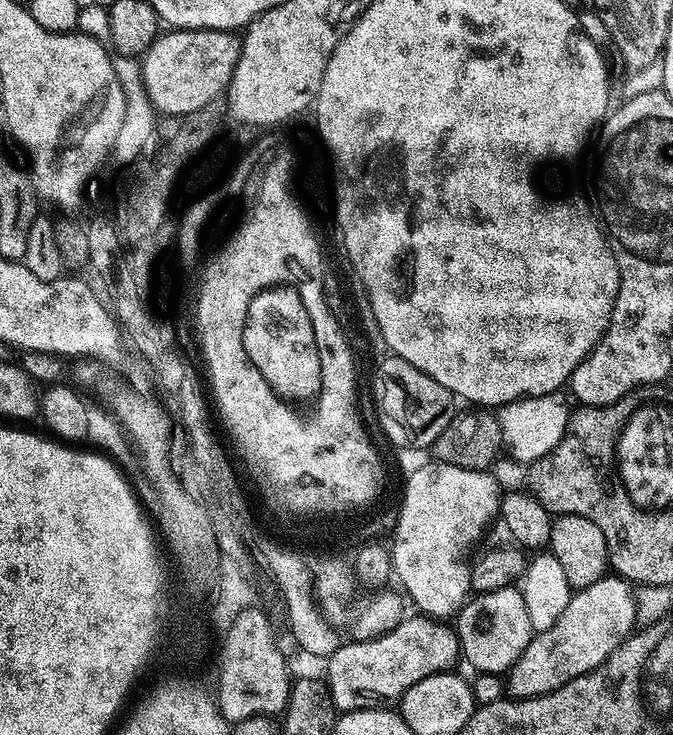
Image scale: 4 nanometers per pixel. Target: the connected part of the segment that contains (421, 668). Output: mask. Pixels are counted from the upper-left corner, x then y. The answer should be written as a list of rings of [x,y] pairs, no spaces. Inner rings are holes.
[[[412,614],[378,638],[341,643],[340,649],[326,660],[326,683],[333,709],[343,714],[356,708],[396,706],[414,682],[455,669],[456,659],[462,656],[460,640],[451,627],[446,627],[423,614]]]

